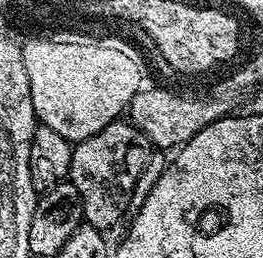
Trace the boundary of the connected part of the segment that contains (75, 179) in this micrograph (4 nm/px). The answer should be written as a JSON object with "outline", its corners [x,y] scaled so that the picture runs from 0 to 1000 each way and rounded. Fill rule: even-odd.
{"outline":[[[487,461],[422,469],[414,484],[388,492],[388,508],[373,508],[373,523],[342,523],[342,539],[285,550],[255,698],[274,702],[281,725],[297,725],[297,756],[312,756],[312,818],[331,868],[399,895],[475,853],[471,822],[490,822],[510,725],[548,671],[548,651],[570,636],[582,589],[586,566],[563,527]]]}

